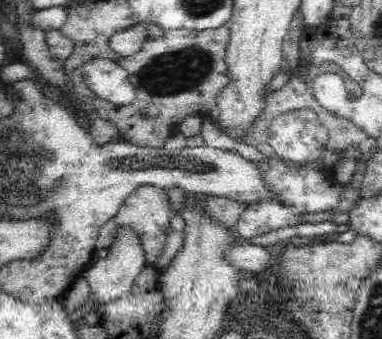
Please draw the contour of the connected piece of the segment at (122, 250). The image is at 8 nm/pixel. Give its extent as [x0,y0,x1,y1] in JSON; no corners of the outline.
[82,227,146,316]

